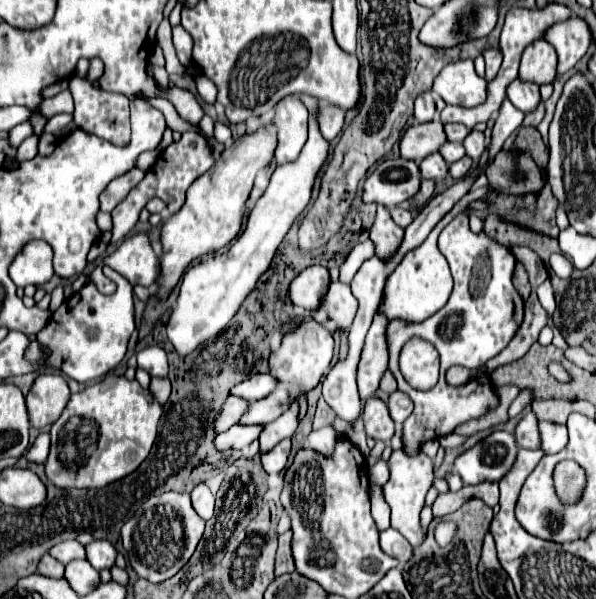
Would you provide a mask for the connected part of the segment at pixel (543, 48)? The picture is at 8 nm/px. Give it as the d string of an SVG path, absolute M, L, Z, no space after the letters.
M532 42L520 60L518 78L522 82L534 82L534 84L548 84L556 78L556 64L558 56L552 44L548 42Z

